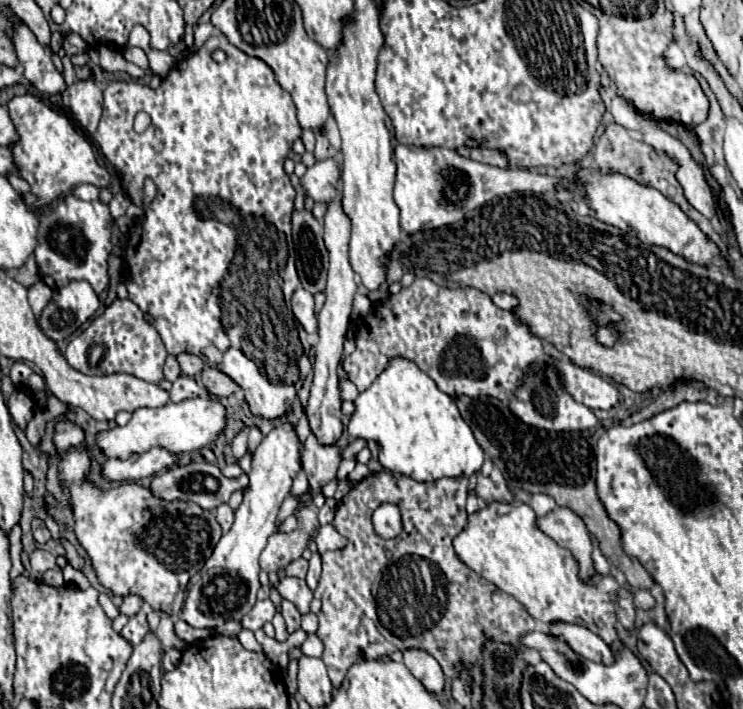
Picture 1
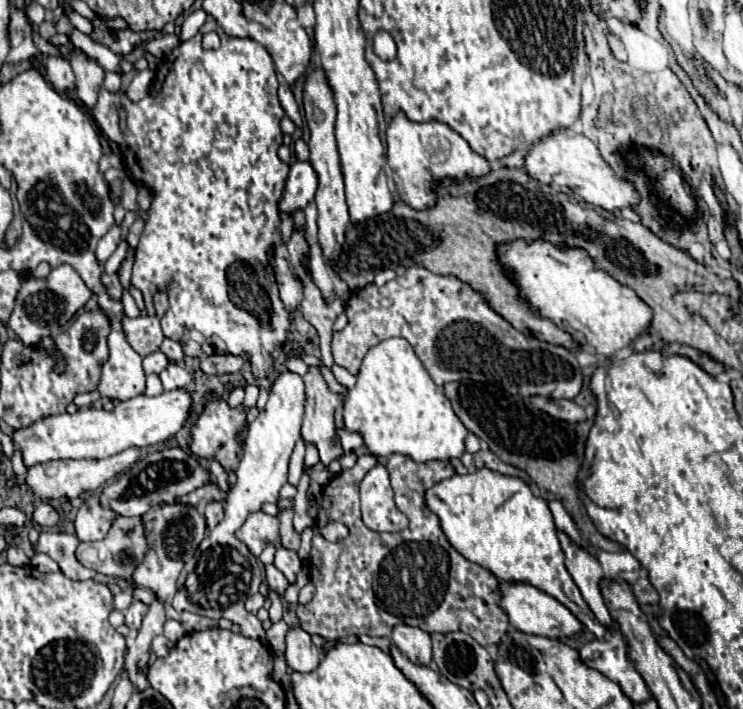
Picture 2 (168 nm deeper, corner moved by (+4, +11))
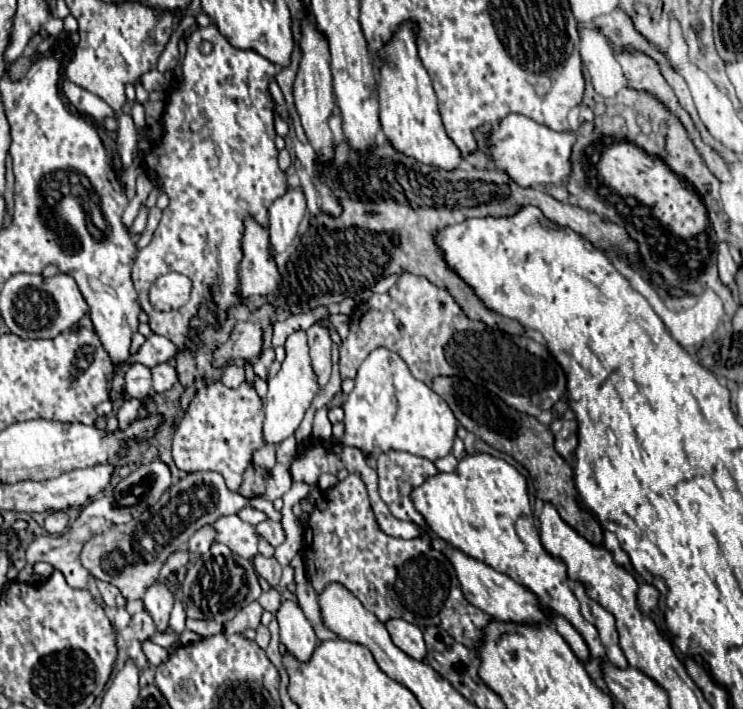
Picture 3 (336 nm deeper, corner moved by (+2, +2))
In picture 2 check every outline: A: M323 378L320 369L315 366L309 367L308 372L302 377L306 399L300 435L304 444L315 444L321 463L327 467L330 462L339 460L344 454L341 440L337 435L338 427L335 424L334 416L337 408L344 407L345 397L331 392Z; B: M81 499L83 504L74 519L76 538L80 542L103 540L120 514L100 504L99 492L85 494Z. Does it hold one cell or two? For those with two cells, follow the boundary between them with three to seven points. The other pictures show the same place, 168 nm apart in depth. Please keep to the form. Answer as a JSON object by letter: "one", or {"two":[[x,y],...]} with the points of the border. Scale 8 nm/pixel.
{"A":"one","B":"one"}

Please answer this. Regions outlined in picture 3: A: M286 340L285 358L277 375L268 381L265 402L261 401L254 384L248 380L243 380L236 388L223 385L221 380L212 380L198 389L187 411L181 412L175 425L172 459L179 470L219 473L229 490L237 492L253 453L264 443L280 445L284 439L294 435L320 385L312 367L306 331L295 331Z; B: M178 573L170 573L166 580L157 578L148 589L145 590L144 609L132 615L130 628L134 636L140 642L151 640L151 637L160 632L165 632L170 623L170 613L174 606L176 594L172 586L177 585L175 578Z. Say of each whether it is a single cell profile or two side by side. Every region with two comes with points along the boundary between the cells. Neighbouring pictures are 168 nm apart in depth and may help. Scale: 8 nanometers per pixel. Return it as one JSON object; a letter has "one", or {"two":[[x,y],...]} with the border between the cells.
{"A":{"two":[[264,402],[262,435],[265,442]]},"B":{"two":[[144,609],[149,613],[159,632]]}}

